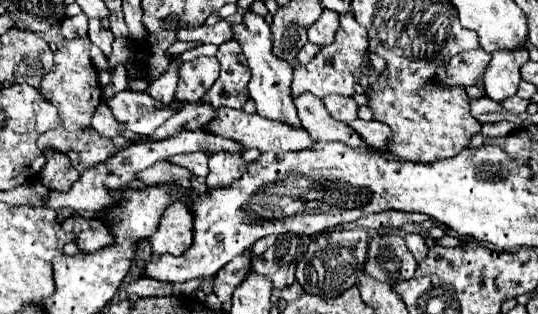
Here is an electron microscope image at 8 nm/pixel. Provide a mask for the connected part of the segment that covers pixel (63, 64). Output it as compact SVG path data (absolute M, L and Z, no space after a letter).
M89 38L61 40L57 44L55 64L47 72L47 76L41 80L41 92L43 92L43 96L49 102L53 102L57 106L61 120L59 120L59 124L57 124L55 130L49 130L49 132L45 132L45 134L39 136L37 146L41 150L53 148L57 152L67 154L69 160L71 160L71 164L79 172L85 172L93 164L99 164L99 162L107 160L107 156L113 156L115 152L119 152L109 138L97 134L91 128L91 124L89 124L91 122L91 114L101 104L101 86L97 82L97 72L95 72L93 62L91 62L89 44L91 44Z

